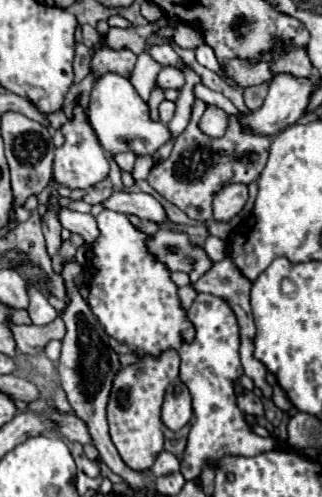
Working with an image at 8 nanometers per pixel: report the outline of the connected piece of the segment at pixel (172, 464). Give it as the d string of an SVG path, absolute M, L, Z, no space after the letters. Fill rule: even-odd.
M161 452L155 460L155 464L149 468L151 474L155 476L163 476L163 474L171 474L179 470L179 460L171 454L171 452Z

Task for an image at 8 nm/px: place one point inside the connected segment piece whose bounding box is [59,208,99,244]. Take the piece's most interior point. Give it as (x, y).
(83, 224)

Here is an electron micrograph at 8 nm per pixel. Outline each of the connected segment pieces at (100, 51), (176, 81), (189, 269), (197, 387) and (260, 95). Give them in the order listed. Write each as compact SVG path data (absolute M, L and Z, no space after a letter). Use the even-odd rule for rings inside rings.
M101 44L91 58L91 72L95 78L99 78L107 72L115 72L115 74L129 78L135 62L137 62L137 56L131 50L127 50L127 48L113 50L107 44Z
M163 68L157 76L157 86L161 86L163 90L167 88L175 88L175 90L181 90L185 84L185 76L181 70L177 68Z
M157 230L155 234L151 234L147 238L147 252L151 252L155 260L163 260L169 272L185 272L191 278L191 282L197 282L213 266L207 252L199 244L191 242L185 232L179 232L179 230Z
M197 294L193 306L187 310L187 320L195 328L195 340L179 348L181 372L179 380L193 396L195 422L191 424L185 454L181 460L181 474L185 480L199 480L205 464L217 466L225 456L255 456L275 448L275 440L261 438L251 432L245 414L237 408L235 382L243 376L239 360L239 324L231 306L217 296Z
M261 84L261 86L251 86L251 88L245 88L243 92L245 96L245 106L253 112L253 110L259 110L265 96L267 96L267 84Z

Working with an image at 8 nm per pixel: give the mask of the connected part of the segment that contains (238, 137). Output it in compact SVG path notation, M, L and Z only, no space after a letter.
M203 100L193 102L191 120L183 134L175 138L173 152L169 160L155 166L149 174L149 184L169 202L179 206L191 220L209 222L211 216L211 200L219 192L219 188L235 182L251 184L259 178L267 156L269 156L269 138L245 134L237 122L237 118L229 118L227 134L219 140L211 140L199 130L199 118L205 112L207 104Z

